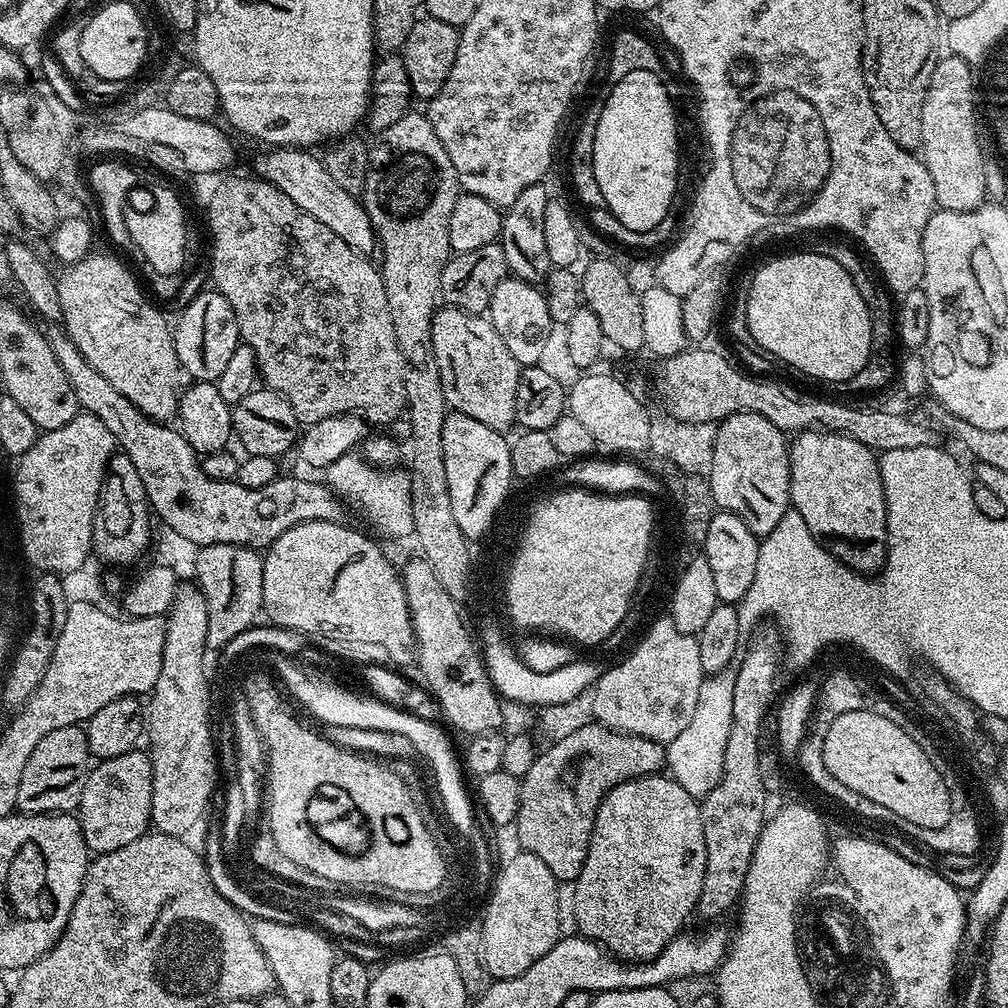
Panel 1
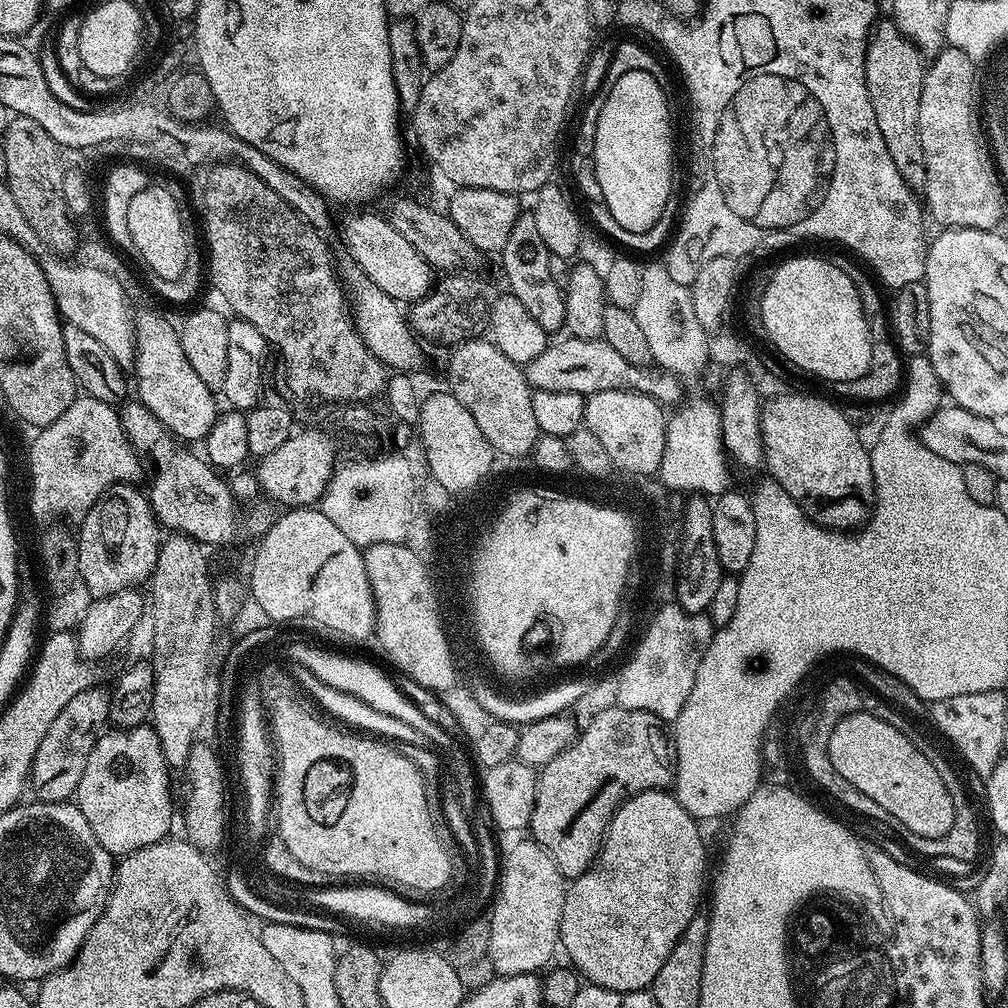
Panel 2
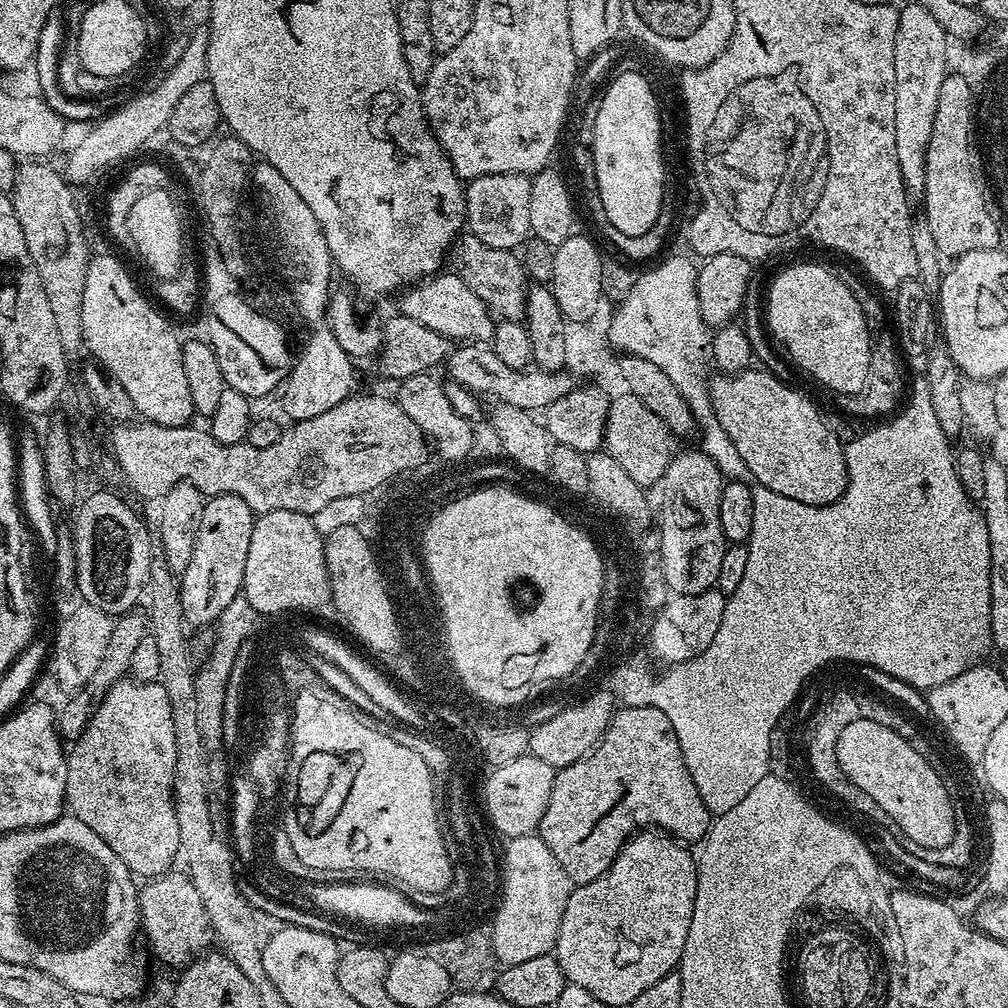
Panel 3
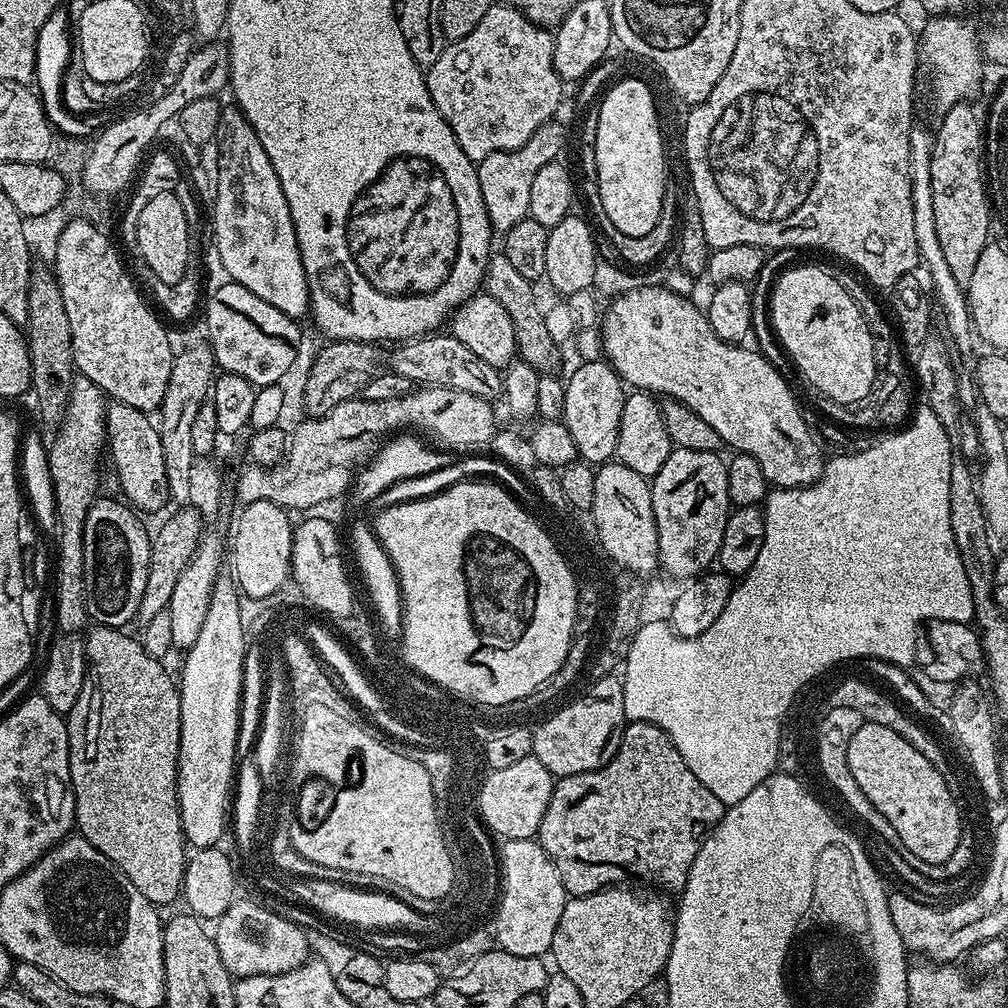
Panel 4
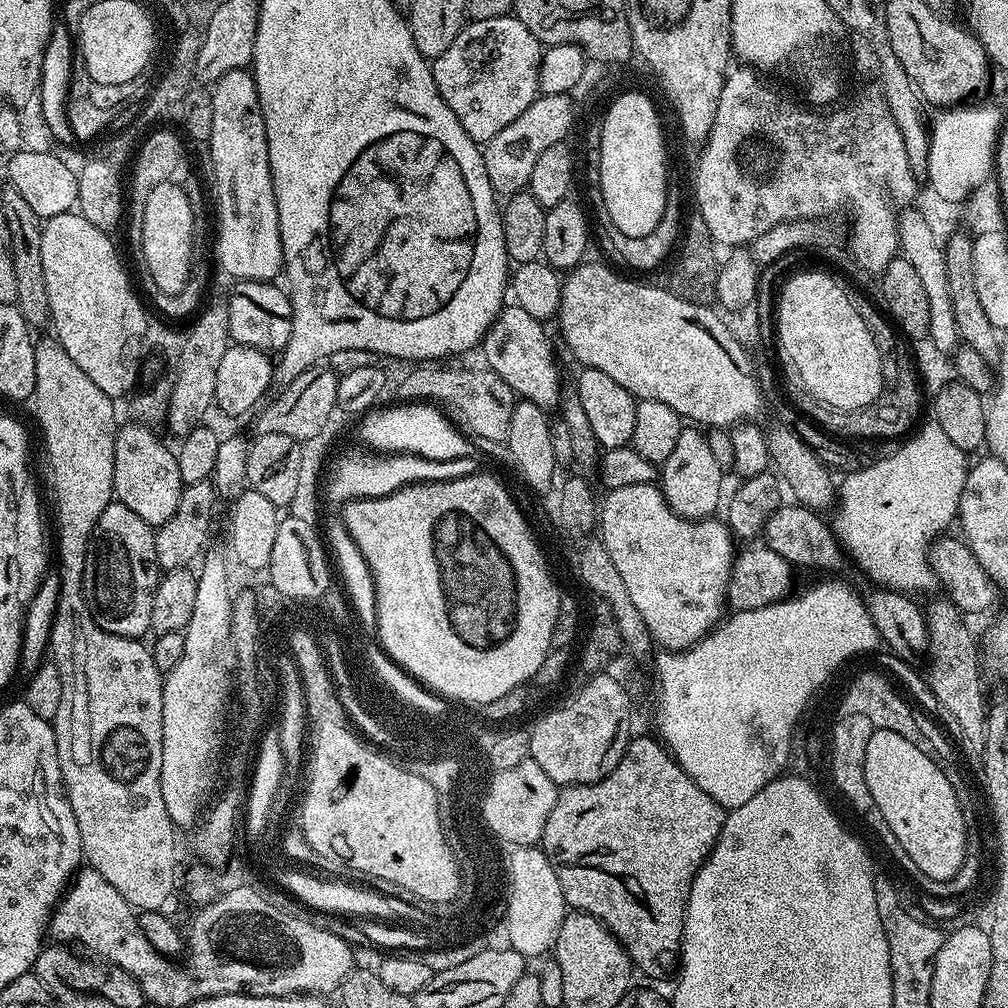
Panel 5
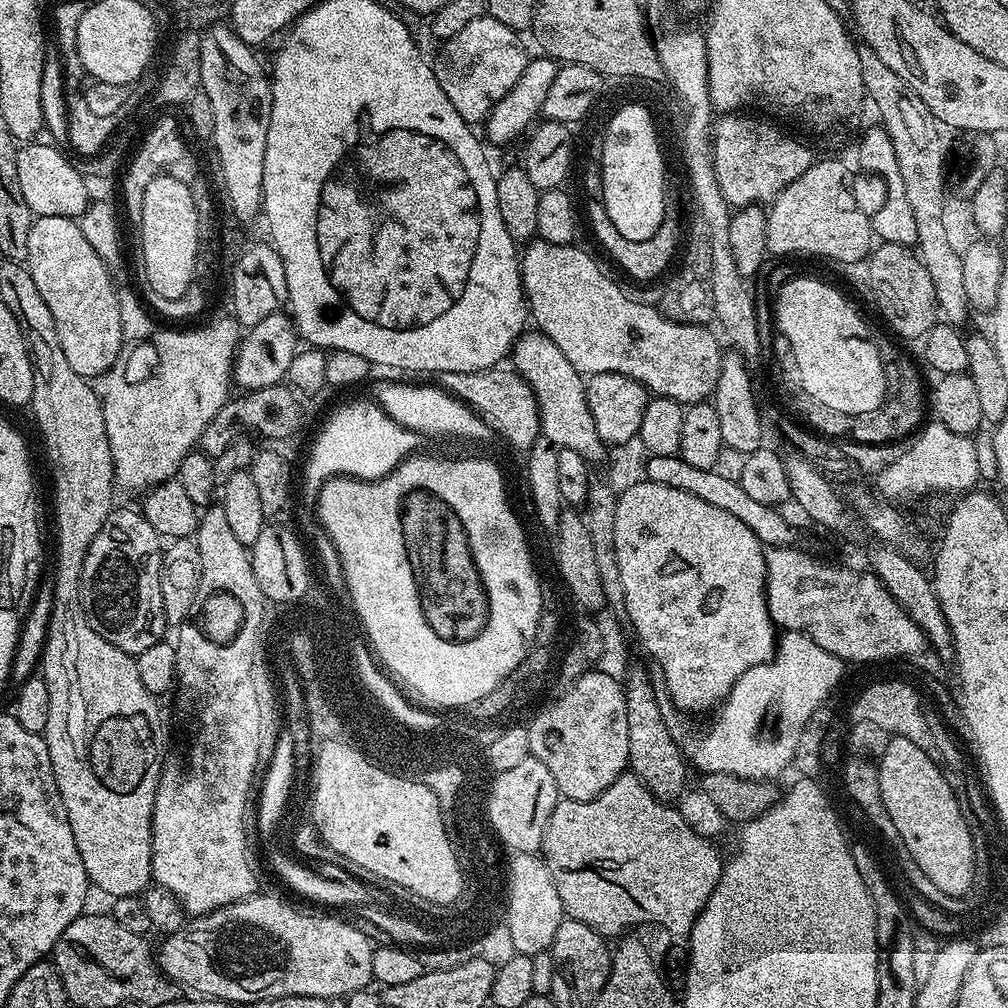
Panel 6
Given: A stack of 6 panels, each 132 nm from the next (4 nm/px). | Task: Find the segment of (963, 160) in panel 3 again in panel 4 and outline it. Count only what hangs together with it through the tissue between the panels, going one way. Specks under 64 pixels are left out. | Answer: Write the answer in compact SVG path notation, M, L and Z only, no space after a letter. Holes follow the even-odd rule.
M961 102L948 108L940 120L940 129L934 132L932 141L932 157L930 158L930 181L933 186L934 223L937 227L939 245L942 246L943 257L946 258L950 271L960 285L967 286L974 274L974 266L978 266L978 258L982 258L982 250L990 243L990 233L994 224L986 210L986 202L990 199L989 187L986 183L986 157L984 154L984 130L982 116L974 112L971 103Z

